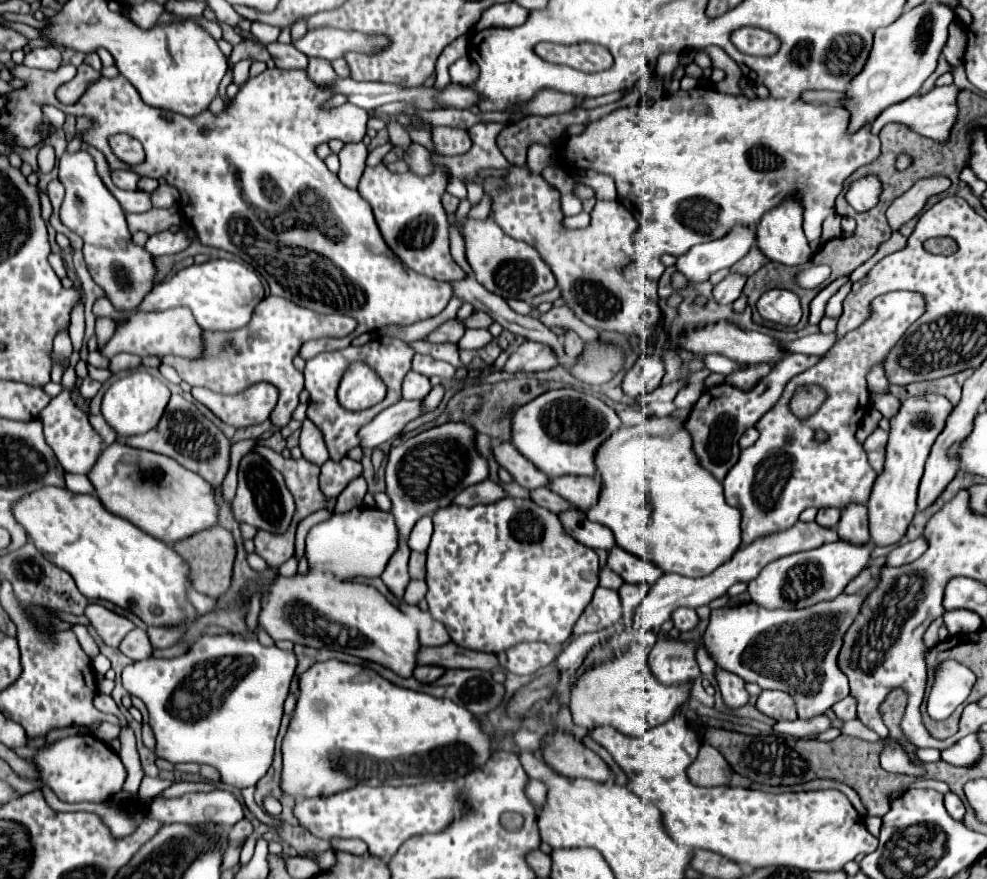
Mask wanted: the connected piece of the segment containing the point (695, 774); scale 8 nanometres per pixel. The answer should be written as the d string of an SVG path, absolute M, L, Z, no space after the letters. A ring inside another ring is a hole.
M702 745L700 747L700 753L698 753L698 757L696 757L696 761L688 767L688 777L690 777L690 781L694 783L694 785L698 785L698 787L718 787L718 785L728 785L730 783L731 786L734 787L743 787L743 788L749 788L749 789L757 789L758 787L749 787L754 784L754 781L742 777L741 775L738 775L735 772L732 772L732 769L730 769L730 765L724 761L724 757L722 757L722 753L716 749L716 747L712 747L712 745Z

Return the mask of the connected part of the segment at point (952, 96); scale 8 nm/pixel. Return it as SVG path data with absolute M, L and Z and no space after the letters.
M946 85L946 87L934 87L930 93L926 93L924 97L912 97L904 103L898 103L894 105L892 109L886 109L872 125L872 133L878 135L882 131L882 127L886 123L904 123L908 125L912 131L924 135L924 137L930 137L934 141L940 141L944 143L950 135L950 129L956 121L956 113L958 113L958 107L956 107L956 93L958 93L958 87L956 85Z

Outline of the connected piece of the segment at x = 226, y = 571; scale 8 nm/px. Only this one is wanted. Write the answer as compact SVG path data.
M210 527L204 531L198 531L182 541L176 541L172 545L172 549L176 553L180 553L180 557L188 563L190 567L190 583L196 591L216 597L220 599L226 589L230 587L230 575L232 575L232 563L234 563L234 555L236 555L236 545L234 539L230 535L230 531L226 531L224 527Z

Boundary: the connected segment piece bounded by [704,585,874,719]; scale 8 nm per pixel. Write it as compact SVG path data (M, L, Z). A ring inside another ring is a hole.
M874 585L854 595L840 593L832 601L820 601L804 609L764 609L762 605L756 605L756 603L744 603L730 609L714 609L710 613L710 621L704 633L706 651L714 657L714 661L722 669L736 673L744 681L756 683L762 689L778 689L778 691L790 693L798 705L800 719L822 715L826 709L830 709L834 703L848 697L850 693L848 677L838 667L838 653L842 649L848 627L854 623L856 615L860 613L860 607L864 605L872 589Z

